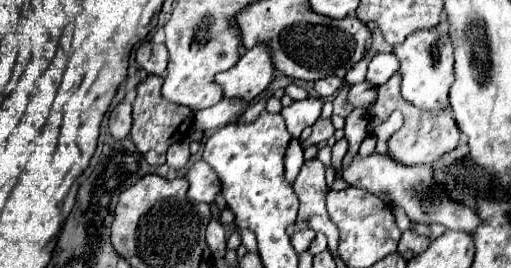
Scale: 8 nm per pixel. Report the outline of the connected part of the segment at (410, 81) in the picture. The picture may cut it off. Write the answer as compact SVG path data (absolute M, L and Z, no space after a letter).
M439 22L427 32L413 32L407 40L395 46L401 62L401 94L419 110L439 114L449 106L449 88L453 84L453 48L447 32L447 22Z

